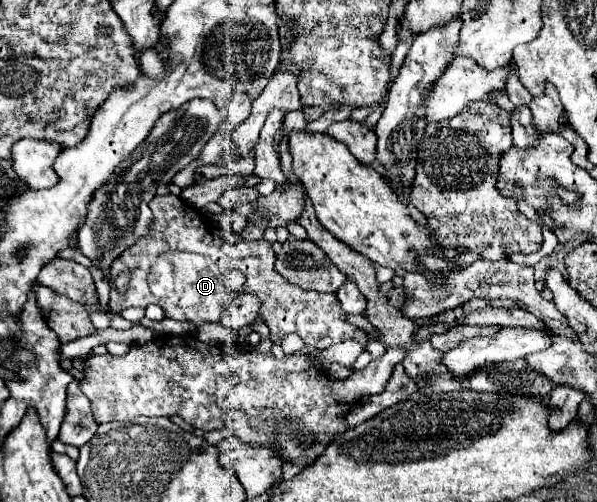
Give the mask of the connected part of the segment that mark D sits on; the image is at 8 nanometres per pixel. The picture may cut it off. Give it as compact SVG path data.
M175 195L155 197L149 207L151 207L151 211L155 215L153 229L151 229L149 237L139 241L139 245L133 245L133 247L124 251L113 262L109 271L109 277L112 279L120 273L129 273L129 283L127 283L125 293L116 291L115 285L111 282L108 303L111 311L121 313L127 307L147 307L149 304L156 304L162 307L169 319L187 321L187 323L193 323L193 325L199 327L203 323L221 321L223 309L233 297L237 297L241 293L253 293L261 301L259 317L269 327L271 341L275 345L281 345L281 339L287 333L297 333L305 341L305 345L311 347L311 349L327 349L327 347L331 347L335 343L341 343L341 341L347 341L347 339L359 341L365 347L365 343L369 341L367 333L363 333L359 327L355 327L355 325L351 325L347 321L347 313L343 313L343 309L339 305L339 299L335 295L317 293L317 291L305 291L301 287L287 285L287 281L273 269L275 253L273 253L269 241L245 241L235 231L209 227L205 223L205 219L201 221L201 217L193 205L189 205L187 201L183 201L181 197L175 197Z

